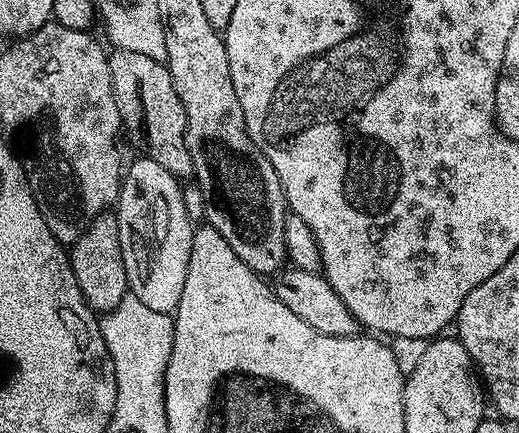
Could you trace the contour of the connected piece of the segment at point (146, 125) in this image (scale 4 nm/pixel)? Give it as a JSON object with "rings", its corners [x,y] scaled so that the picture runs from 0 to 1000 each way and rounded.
{"rings":[[[227,111],[212,118],[206,145],[218,212],[229,231],[231,247],[245,249],[256,242],[260,217],[268,224],[276,300],[283,307],[281,363],[303,370],[303,379],[310,379],[310,388],[324,393],[337,411],[366,413],[376,400],[376,381],[360,339],[360,270],[320,150],[303,139],[287,139],[287,129],[272,129],[272,120],[249,120]]]}

